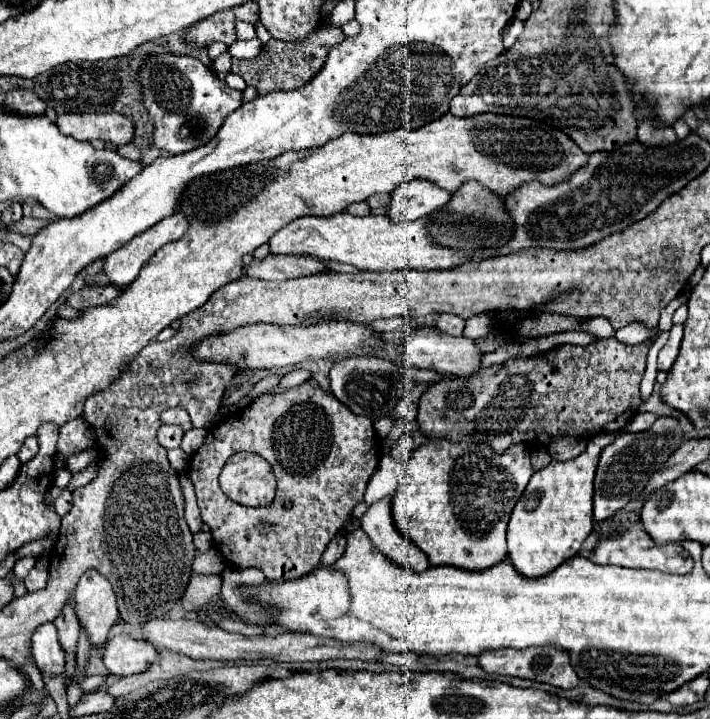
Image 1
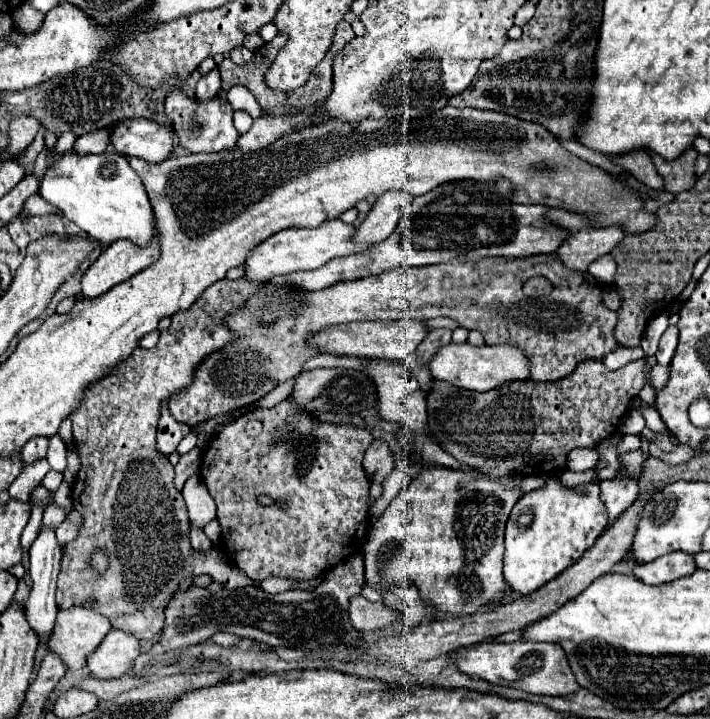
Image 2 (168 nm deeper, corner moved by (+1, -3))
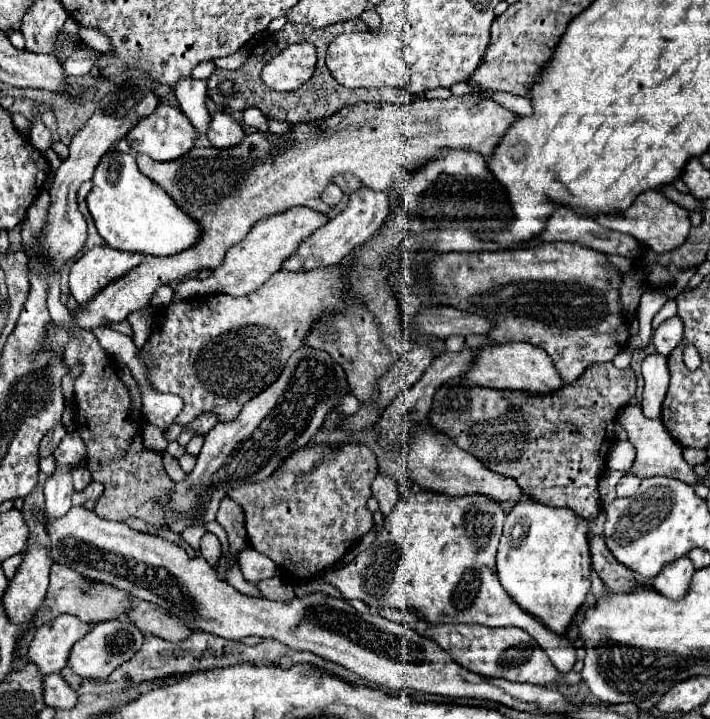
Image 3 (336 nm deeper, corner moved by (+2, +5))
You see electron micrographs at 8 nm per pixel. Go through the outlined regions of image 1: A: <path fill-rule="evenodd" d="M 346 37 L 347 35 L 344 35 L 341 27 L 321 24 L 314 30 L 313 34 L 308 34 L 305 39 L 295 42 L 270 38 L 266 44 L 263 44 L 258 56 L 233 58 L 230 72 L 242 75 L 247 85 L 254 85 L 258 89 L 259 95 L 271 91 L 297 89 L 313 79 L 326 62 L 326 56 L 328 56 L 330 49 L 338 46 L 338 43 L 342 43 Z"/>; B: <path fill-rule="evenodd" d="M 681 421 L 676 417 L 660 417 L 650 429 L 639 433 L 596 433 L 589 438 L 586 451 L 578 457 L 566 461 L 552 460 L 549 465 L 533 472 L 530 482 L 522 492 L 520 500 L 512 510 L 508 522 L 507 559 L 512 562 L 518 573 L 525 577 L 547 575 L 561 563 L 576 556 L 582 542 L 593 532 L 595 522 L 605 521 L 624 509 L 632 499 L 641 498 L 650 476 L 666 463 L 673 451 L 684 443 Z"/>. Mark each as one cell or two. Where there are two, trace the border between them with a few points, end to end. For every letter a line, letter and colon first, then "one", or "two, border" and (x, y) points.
A: one
B: two, border (618, 433), (613, 441), (598, 455), (592, 482), (592, 516), (595, 521)

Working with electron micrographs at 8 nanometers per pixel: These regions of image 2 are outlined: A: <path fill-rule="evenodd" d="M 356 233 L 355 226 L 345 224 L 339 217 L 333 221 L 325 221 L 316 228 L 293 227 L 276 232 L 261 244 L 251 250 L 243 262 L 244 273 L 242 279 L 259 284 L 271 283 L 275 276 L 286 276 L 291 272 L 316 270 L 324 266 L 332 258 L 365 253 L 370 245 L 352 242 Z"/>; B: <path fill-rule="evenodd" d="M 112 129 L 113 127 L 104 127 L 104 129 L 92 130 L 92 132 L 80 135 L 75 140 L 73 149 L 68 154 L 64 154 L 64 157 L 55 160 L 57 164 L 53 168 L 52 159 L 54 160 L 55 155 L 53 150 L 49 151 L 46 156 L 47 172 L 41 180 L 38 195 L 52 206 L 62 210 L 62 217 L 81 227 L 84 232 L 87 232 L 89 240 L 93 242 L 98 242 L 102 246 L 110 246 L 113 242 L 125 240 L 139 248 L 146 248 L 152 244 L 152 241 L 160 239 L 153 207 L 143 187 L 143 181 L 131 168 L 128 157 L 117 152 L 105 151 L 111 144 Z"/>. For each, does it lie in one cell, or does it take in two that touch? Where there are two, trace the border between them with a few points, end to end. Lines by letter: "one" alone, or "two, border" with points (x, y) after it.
A: one
B: two, border (72, 149), (79, 155), (87, 153), (98, 154), (105, 151)

